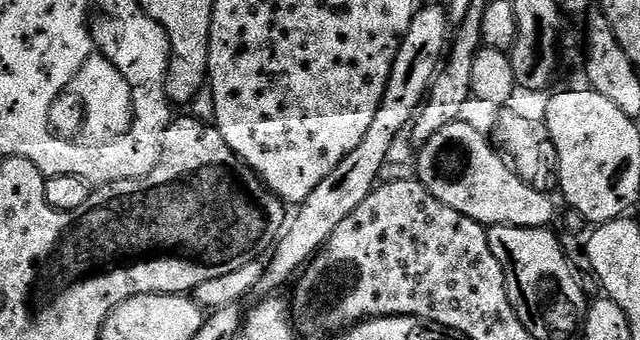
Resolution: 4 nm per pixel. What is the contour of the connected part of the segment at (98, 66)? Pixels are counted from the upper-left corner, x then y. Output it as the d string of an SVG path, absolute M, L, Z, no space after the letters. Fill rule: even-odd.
M99 53L90 55L81 65L80 71L72 76L69 88L69 92L78 97L83 105L84 124L78 134L79 144L103 146L127 133L134 117L131 89L125 72Z

